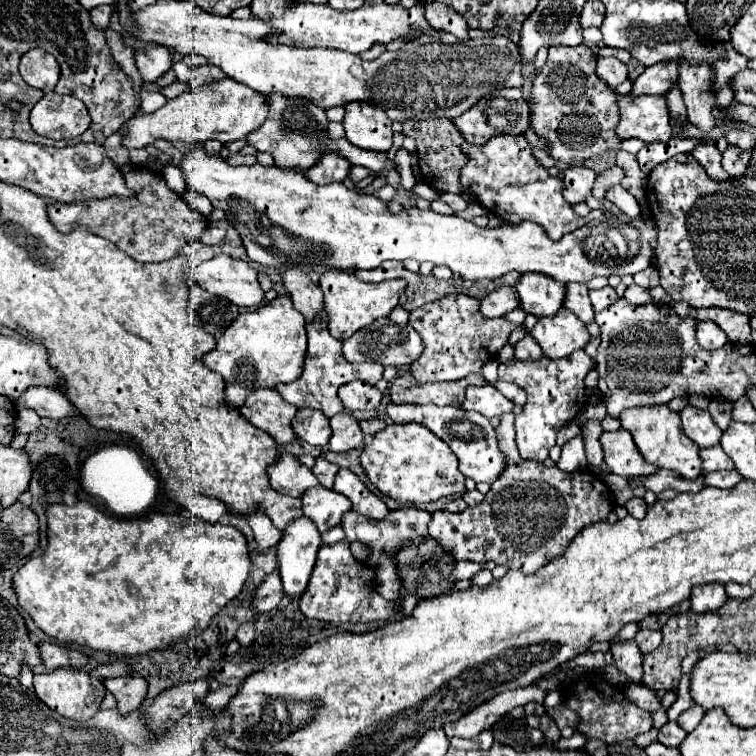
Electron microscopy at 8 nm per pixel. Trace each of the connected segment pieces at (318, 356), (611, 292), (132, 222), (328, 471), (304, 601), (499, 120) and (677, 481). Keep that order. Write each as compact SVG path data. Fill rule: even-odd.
M317 314L315 320L307 322L307 338L309 338L309 348L307 348L307 358L305 358L305 370L301 378L289 384L277 386L277 392L283 396L285 402L289 402L295 408L317 408L323 410L323 414L333 416L339 414L341 402L337 400L337 388L353 382L353 380L367 380L369 384L377 384L383 378L383 366L375 360L369 362L349 362L343 356L343 340L333 338L329 328L327 328L327 318L323 314Z
M605 286L605 288L599 288L599 290L589 290L589 298L591 298L595 312L601 312L601 310L609 308L613 302L617 302L619 296L617 296L615 288Z
M119 168L129 188L137 192L137 198L105 198L83 202L49 202L51 222L61 232L69 232L73 226L89 226L93 234L99 234L119 246L137 262L163 262L179 256L181 248L193 238L199 238L207 230L207 218L191 210L187 202L171 192L159 172L147 168Z
M317 458L317 464L313 466L313 474L319 478L319 484L325 488L333 488L333 480L337 474L339 466L327 462L325 458Z
M341 540L331 546L321 546L317 554L317 564L313 568L311 580L305 594L301 596L301 612L307 618L319 618L329 622L373 622L387 620L397 612L397 602L387 602L373 594L369 586L373 570L365 570L365 564L357 562L349 552L349 542Z
M505 88L489 98L481 98L477 106L455 118L453 124L463 132L467 142L485 144L501 134L523 134L529 128L529 104L523 100L523 92L519 88Z
M657 470L655 474L649 476L639 476L639 478L629 478L629 488L635 490L643 486L645 490L651 490L655 494L659 494L665 488L673 488L677 492L697 492L703 488L703 478L697 480L687 480L677 472L671 470Z

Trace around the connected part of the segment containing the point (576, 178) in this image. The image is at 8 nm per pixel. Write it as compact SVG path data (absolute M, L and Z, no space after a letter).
M577 166L577 170L565 170L563 172L563 196L569 204L583 202L585 194L591 194L595 172L587 166Z

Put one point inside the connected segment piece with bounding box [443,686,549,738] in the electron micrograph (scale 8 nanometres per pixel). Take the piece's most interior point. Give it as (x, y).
(483, 717)

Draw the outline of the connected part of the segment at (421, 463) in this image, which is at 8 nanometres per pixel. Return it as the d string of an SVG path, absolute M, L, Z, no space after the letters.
M391 424L377 432L365 444L361 466L371 484L385 496L403 504L435 502L443 496L459 496L465 492L465 476L457 468L457 456L441 438L429 432L423 424Z

